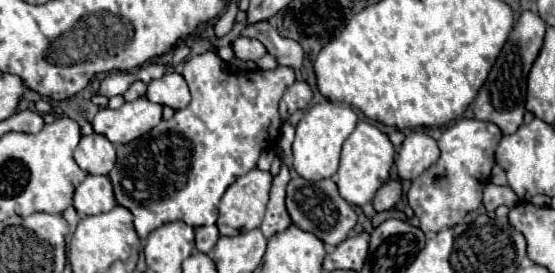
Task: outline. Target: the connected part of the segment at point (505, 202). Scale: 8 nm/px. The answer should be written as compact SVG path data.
M487 184L483 190L483 206L487 210L497 210L499 206L509 206L513 208L519 202L515 192L509 186L497 186L497 184Z

